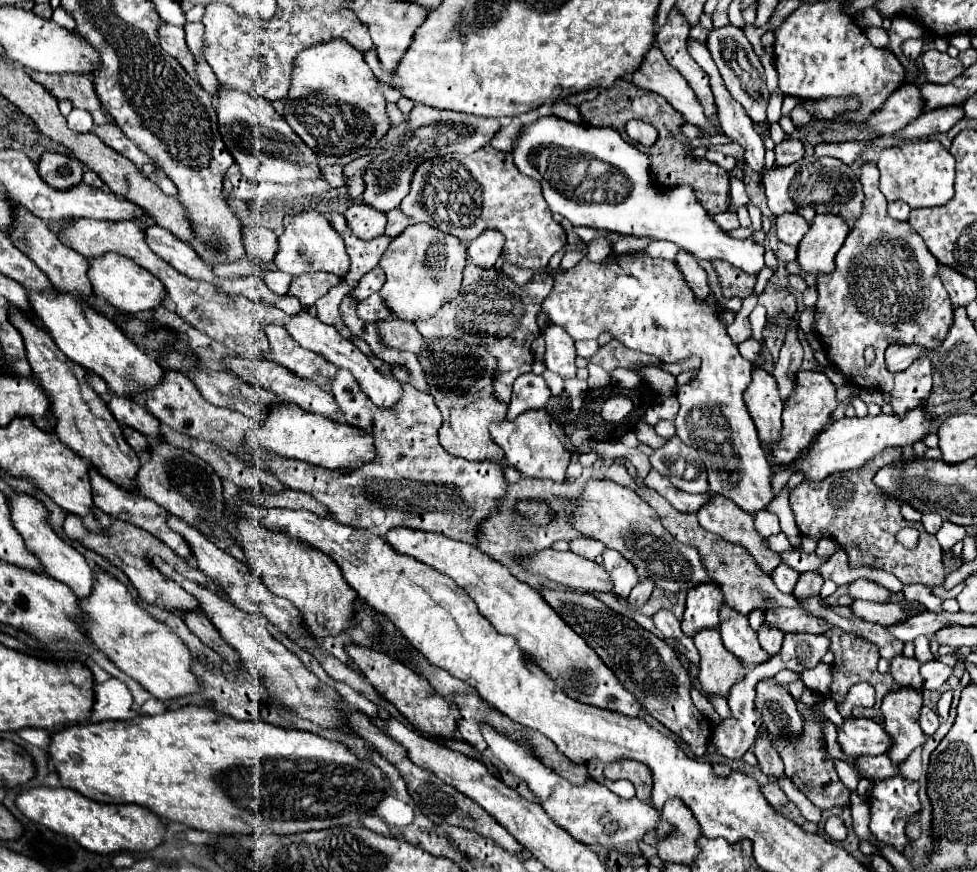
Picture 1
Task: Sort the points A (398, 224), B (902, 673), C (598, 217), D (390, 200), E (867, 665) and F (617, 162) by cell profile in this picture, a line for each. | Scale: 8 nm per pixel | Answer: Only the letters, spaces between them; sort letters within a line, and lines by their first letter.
A
B
C F
D
E

